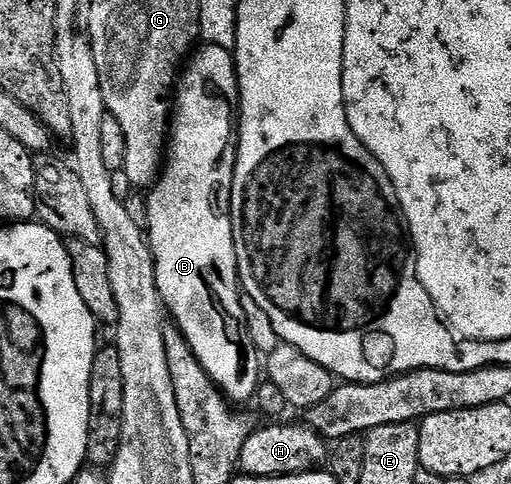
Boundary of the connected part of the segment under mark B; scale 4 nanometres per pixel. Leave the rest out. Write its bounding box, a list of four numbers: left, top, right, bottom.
[147,44,263,402]

